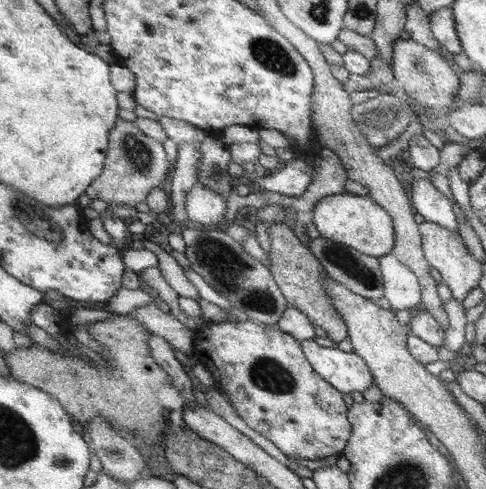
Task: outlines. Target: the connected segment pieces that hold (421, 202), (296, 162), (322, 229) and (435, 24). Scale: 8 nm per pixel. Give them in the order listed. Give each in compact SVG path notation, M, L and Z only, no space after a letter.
M416 178L412 184L413 205L428 222L436 222L446 230L458 232L456 213L450 200L429 179Z
M296 157L271 175L254 177L262 191L276 192L292 198L300 197L310 186L311 180L310 168L306 162Z
M338 194L322 198L313 210L313 223L320 236L362 251L374 258L387 255L394 245L393 217L385 207L356 194Z
M451 8L436 10L429 16L430 28L436 40L440 42L446 55L463 53L460 39L457 35L457 23Z

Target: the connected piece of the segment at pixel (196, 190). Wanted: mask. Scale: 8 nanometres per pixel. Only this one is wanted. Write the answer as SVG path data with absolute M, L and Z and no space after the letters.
M198 183L192 188L192 191L188 191L185 210L190 220L202 225L223 224L226 219L224 210L228 210L228 203L221 194Z

